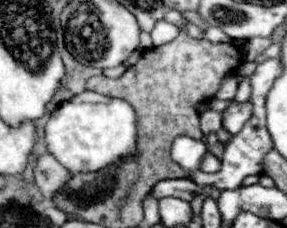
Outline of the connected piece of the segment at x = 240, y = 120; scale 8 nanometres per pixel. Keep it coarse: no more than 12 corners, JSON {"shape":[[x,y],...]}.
{"shape":[[235,103],[223,111],[223,127],[241,131],[251,117],[251,103]]}

